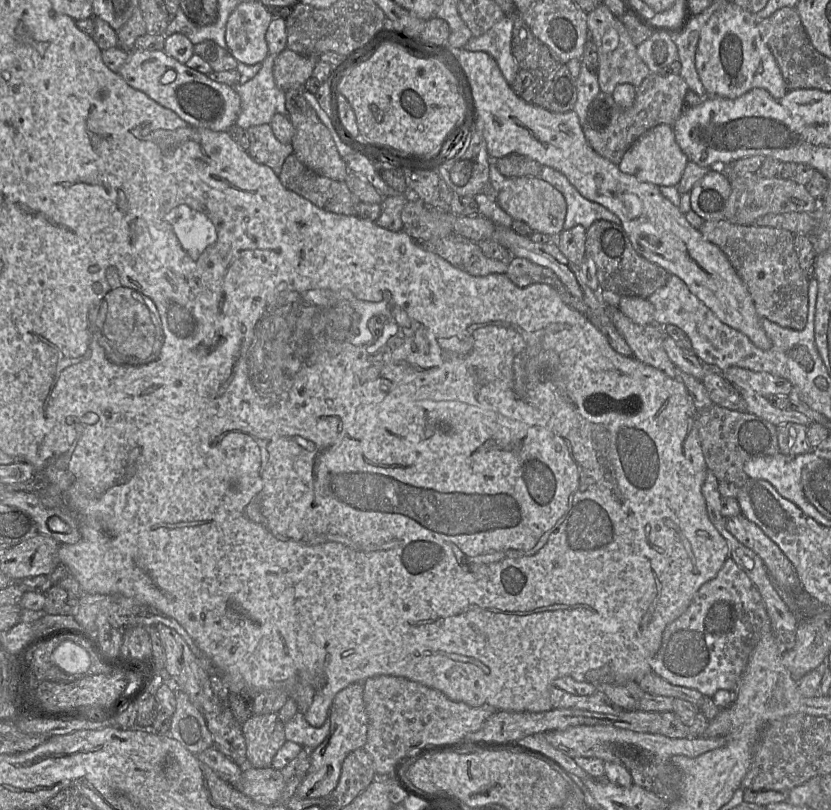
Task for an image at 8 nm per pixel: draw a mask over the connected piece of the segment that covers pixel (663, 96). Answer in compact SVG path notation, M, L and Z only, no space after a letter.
M650 73L636 87L634 103L629 108L618 106L611 94L600 93L588 107L583 132L589 145L617 166L630 146L645 132L660 124L673 126L684 110L688 85L680 75Z

